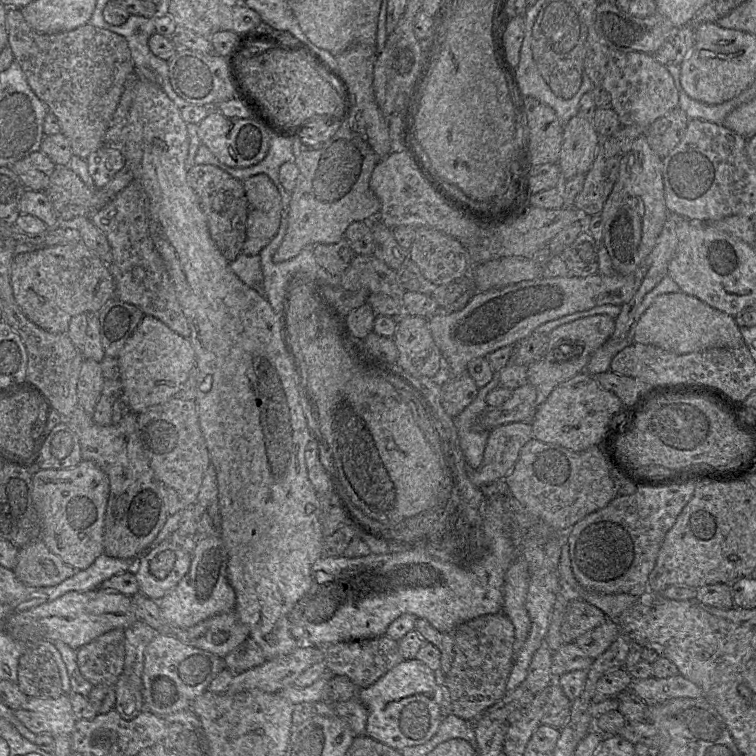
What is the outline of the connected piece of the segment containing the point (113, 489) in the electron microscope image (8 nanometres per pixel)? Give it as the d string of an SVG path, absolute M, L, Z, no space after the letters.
M78 406L69 416L63 418L78 436L82 459L94 462L109 478L109 497L104 519L103 553L120 559L134 559L147 549L165 524L167 497L165 485L156 477L142 448L137 426L137 414L133 411L125 415L118 423L99 425Z

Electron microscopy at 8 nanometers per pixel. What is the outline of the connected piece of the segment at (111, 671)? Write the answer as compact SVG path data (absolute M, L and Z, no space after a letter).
M108 631L76 650L82 676L95 686L115 687L124 671L125 631Z

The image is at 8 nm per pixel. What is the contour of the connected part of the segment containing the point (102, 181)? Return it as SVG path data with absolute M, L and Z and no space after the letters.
M104 145L91 153L86 160L89 173L99 189L107 186L126 165L124 153L118 145Z

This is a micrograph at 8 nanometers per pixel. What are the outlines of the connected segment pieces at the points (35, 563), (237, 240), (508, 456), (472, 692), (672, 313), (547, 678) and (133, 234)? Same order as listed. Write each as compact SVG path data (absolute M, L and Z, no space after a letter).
M42 539L20 548L13 569L18 580L26 586L51 587L72 577L77 570L52 553Z
M194 165L188 171L188 180L206 216L211 238L226 260L233 262L246 241L248 200L243 182L215 165Z
M513 422L494 428L489 434L480 466L477 469L467 466L471 481L482 487L504 479L517 462L522 447L531 438L532 423Z
M499 612L461 624L455 630L454 638L456 655L449 672L443 676L443 682L448 682L452 690L453 714L467 721L475 721L507 693L506 685L514 665L515 629L511 620L503 612Z
M682 292L662 294L655 298L636 324L634 342L656 346L676 354L712 348L737 349L745 345L735 317Z
M545 638L533 656L527 677L521 686L537 695L556 681L552 673L552 656L553 653Z
M134 180L90 217L95 226L105 234L112 248L113 260L109 269L115 282L115 298L138 307L146 316L155 317L177 334L190 338L189 324L177 300L165 263L156 250L150 233L150 201L141 183Z

